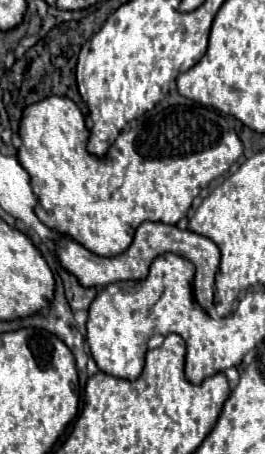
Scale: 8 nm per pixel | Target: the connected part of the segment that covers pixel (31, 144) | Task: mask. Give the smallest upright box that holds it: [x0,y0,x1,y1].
[19,96,243,256]

